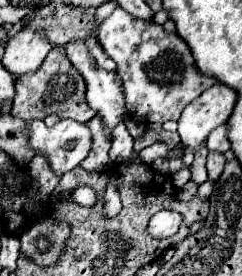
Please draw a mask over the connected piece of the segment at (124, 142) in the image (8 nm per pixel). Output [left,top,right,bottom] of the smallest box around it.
[111,123,133,163]

